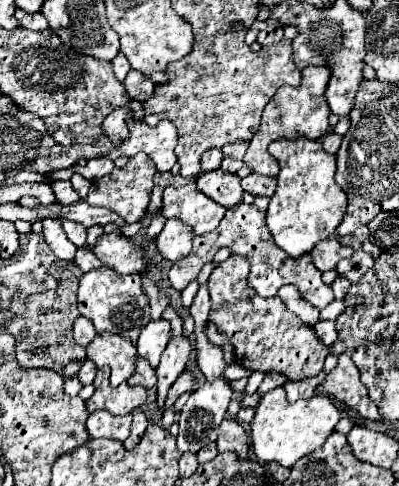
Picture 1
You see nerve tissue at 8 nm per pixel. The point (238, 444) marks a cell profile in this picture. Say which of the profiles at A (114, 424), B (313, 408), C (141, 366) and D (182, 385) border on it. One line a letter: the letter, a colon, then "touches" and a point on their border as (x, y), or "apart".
A: apart
B: touches (250, 443)
C: apart
D: apart

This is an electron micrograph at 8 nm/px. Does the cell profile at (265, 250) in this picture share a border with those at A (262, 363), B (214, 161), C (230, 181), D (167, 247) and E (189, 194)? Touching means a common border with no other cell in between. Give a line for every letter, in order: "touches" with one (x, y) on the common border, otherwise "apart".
A: touches (247, 277)
B: apart
C: touches (233, 206)
D: touches (187, 253)
E: touches (216, 226)

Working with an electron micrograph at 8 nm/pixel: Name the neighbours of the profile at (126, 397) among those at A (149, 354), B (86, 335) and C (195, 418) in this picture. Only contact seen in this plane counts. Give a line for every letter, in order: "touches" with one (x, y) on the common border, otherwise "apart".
A: apart
B: apart
C: apart

